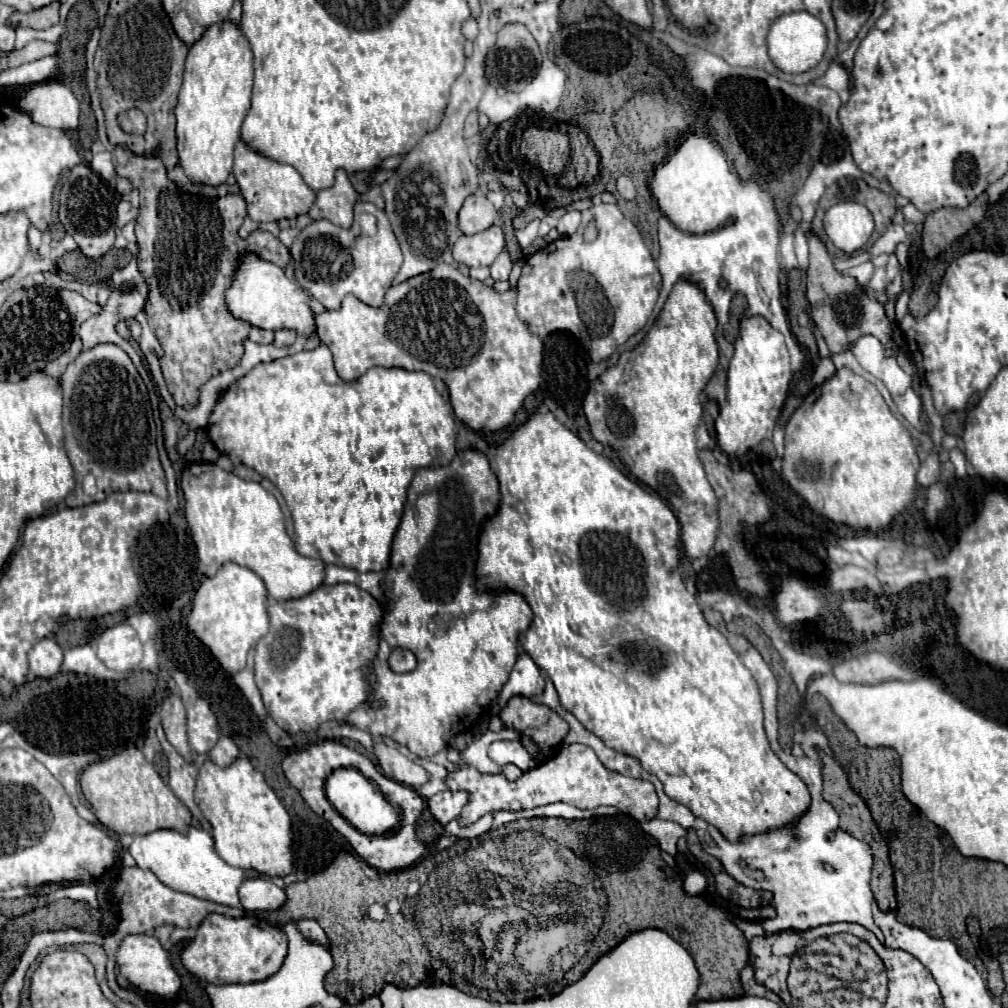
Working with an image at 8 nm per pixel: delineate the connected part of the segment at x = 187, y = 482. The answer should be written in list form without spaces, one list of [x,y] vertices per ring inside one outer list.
[[[194,463],[182,471],[180,487],[186,501],[186,521],[198,549],[198,567],[206,577],[212,577],[220,565],[234,561],[256,571],[276,601],[304,597],[322,585],[324,563],[296,553],[286,535],[278,501],[260,483],[244,481],[214,463]]]

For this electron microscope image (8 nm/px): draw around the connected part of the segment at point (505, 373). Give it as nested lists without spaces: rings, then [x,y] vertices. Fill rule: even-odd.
[[[454,265],[436,267],[428,275],[418,275],[388,289],[384,305],[374,309],[346,295],[342,307],[316,315],[316,333],[320,341],[332,347],[334,365],[342,379],[352,381],[372,367],[398,367],[406,371],[424,371],[444,379],[450,389],[454,415],[474,431],[504,429],[522,407],[524,399],[538,389],[542,373],[542,341],[532,335],[516,315],[516,291],[496,293],[482,281],[462,275]]]

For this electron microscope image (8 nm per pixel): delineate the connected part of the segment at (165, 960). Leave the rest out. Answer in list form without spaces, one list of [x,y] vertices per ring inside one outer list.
[[[140,933],[140,935],[126,935],[118,947],[116,961],[120,967],[120,973],[144,994],[152,1002],[170,1003],[176,999],[176,993],[180,989],[180,977],[174,971],[168,951],[160,945],[158,937],[152,933]]]

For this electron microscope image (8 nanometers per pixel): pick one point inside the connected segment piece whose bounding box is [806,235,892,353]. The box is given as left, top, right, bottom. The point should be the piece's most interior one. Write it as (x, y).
(842, 311)

